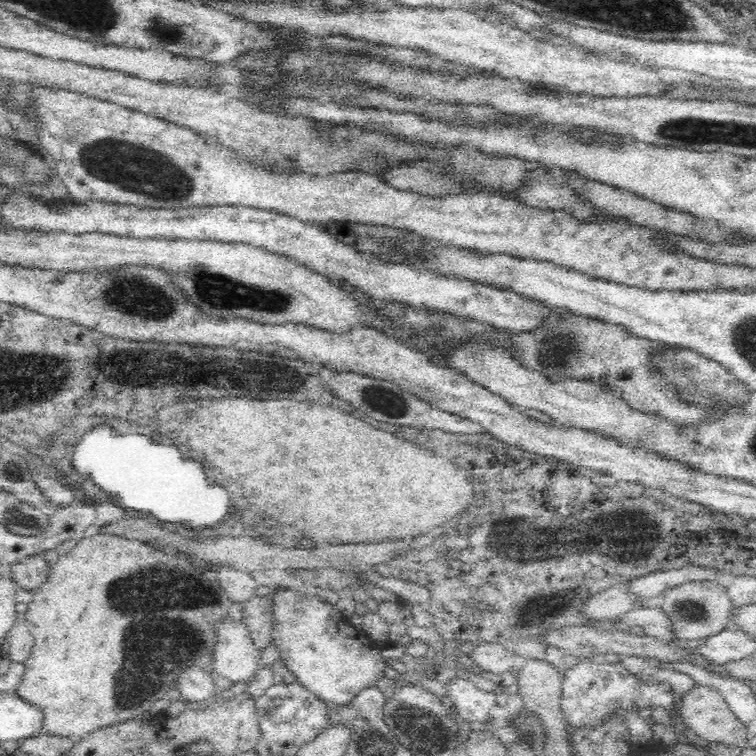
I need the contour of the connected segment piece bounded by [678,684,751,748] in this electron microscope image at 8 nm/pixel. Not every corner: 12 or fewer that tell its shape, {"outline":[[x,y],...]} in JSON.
{"outline":[[714,688],[678,704],[683,725],[708,742],[747,746],[747,723]]}

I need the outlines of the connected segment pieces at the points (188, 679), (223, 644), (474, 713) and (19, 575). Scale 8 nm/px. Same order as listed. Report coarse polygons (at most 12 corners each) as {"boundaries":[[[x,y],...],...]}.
{"boundaries":[[[182,670],[177,689],[187,702],[215,698],[206,670]],[[224,621],[213,666],[237,689],[251,685],[264,664],[262,647],[245,624]],[[468,678],[445,679],[446,697],[463,722],[490,718],[496,692]],[[40,554],[10,569],[19,588],[46,584],[50,564]]]}

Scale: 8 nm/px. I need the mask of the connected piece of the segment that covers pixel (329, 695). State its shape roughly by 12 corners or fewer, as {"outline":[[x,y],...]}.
{"outline":[[306,583],[273,587],[273,641],[316,696],[348,706],[384,657]]}

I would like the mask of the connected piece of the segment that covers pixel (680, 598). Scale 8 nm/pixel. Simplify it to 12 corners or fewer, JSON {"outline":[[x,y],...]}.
{"outline":[[689,582],[665,590],[661,609],[677,638],[730,628],[724,584]]}

